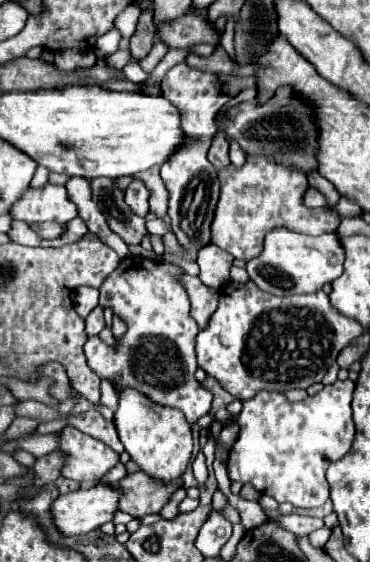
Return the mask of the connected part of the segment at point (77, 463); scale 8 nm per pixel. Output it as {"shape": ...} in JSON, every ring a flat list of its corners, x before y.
{"shape":[[66,425,60,431,58,451,66,455,62,465,62,477,84,483,84,487,94,485,104,473,108,473,118,463,118,453,106,447,102,441]]}

